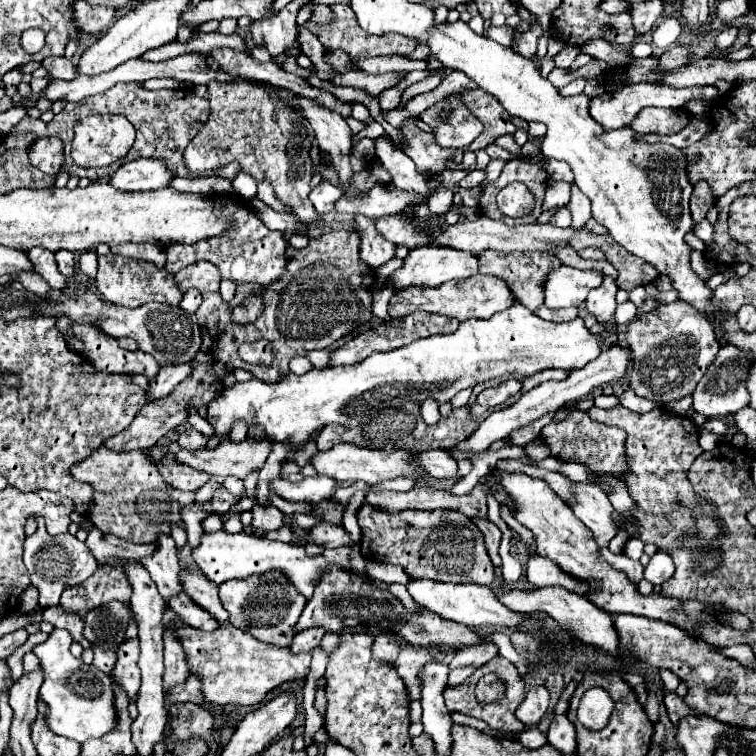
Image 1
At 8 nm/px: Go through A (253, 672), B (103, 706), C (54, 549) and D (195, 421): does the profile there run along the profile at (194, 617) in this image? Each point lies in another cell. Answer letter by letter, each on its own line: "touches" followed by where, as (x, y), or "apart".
A: touches (190, 625)
B: apart
C: apart
D: apart

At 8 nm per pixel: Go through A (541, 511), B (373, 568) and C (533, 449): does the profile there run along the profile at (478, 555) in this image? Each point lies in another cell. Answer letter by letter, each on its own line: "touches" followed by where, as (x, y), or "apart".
A: apart
B: touches (393, 564)
C: apart

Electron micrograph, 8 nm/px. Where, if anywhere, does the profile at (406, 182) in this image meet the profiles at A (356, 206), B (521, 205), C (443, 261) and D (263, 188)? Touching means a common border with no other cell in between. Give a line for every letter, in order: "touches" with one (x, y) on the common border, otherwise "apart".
A: touches (407, 190)
B: apart
C: apart
D: apart

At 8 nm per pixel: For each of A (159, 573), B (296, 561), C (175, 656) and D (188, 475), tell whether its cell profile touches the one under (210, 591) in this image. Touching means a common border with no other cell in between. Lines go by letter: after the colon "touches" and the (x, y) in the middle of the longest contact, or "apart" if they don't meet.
A: touches (181, 581)
B: touches (208, 578)
C: apart
D: apart

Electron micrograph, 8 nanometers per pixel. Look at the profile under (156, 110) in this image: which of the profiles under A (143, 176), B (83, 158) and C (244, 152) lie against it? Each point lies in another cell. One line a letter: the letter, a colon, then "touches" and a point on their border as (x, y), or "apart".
A: touches (146, 158)
B: touches (106, 113)
C: touches (194, 136)

